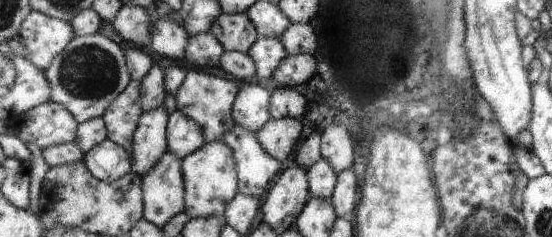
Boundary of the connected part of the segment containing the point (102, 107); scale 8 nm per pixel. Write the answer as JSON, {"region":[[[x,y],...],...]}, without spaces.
{"region":[[[99,33],[77,36],[69,43],[47,71],[53,87],[52,101],[63,105],[80,125],[102,118],[107,107],[122,94],[132,81],[123,47]]]}

